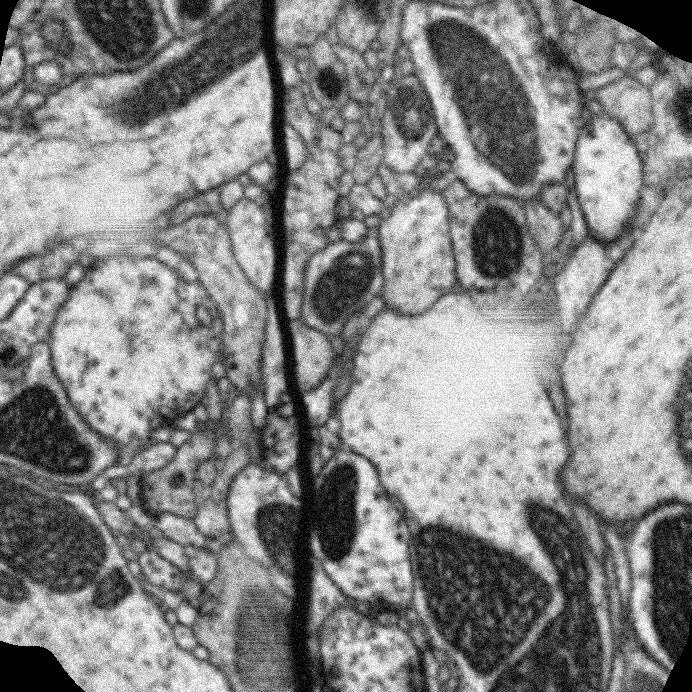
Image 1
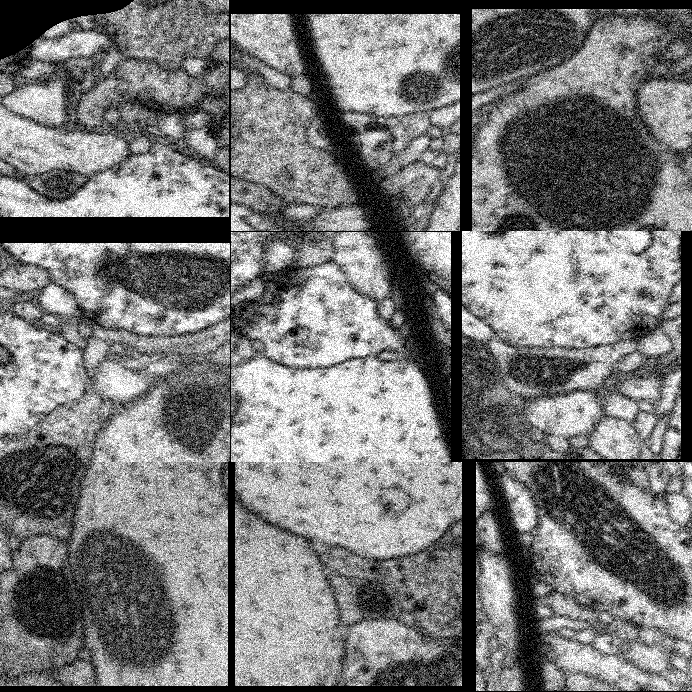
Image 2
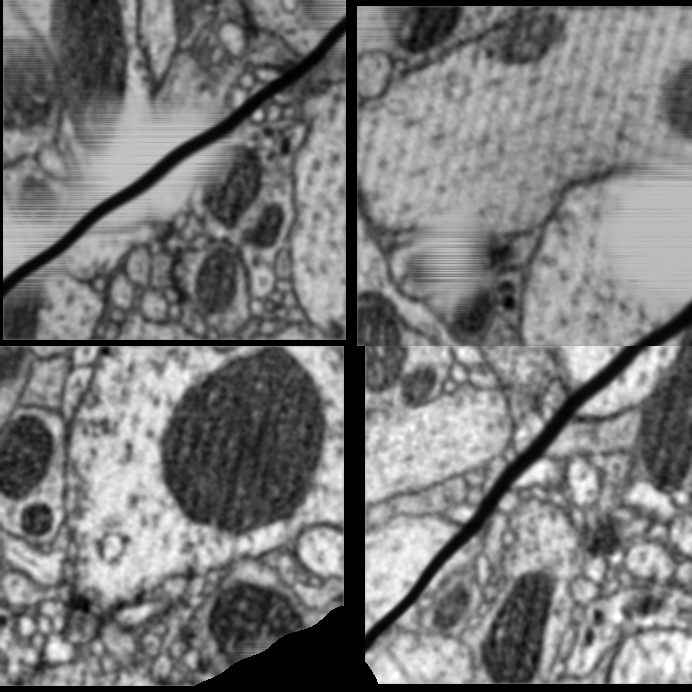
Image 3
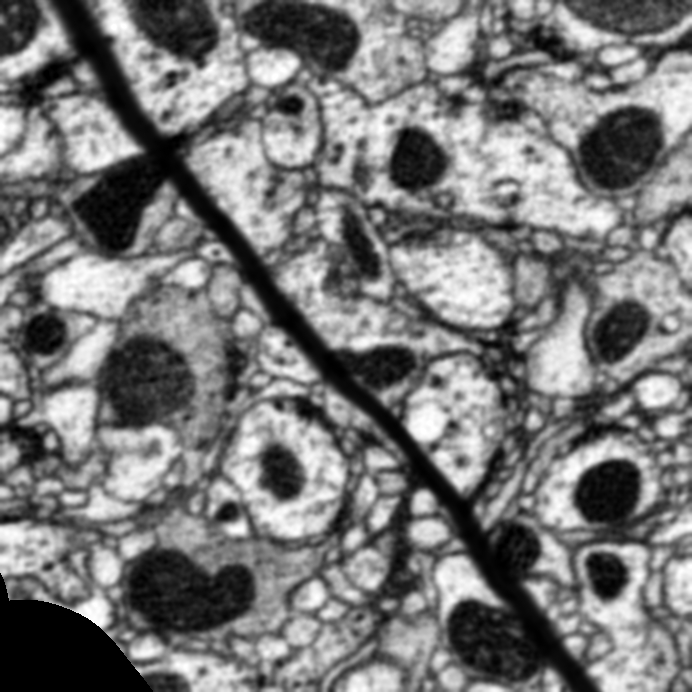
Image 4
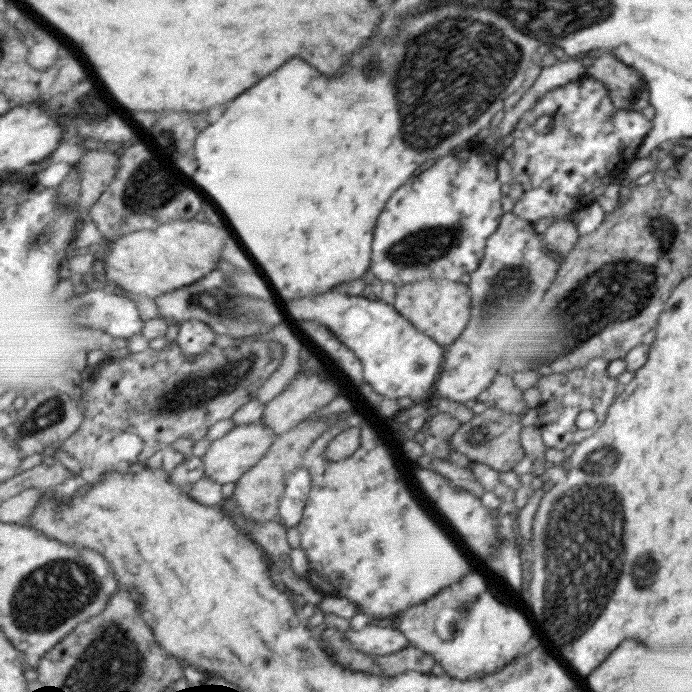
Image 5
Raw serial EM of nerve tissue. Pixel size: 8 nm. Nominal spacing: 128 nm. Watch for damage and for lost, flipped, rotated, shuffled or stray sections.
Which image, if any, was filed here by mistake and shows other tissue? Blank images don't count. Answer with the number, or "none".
4

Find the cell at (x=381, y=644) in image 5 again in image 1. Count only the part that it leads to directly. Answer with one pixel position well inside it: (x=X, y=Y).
(x=0, y=301)

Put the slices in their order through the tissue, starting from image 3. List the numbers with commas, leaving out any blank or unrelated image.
3, 2, 5, 1

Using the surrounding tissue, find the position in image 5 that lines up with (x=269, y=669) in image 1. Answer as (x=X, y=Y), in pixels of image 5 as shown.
(x=628, y=286)

